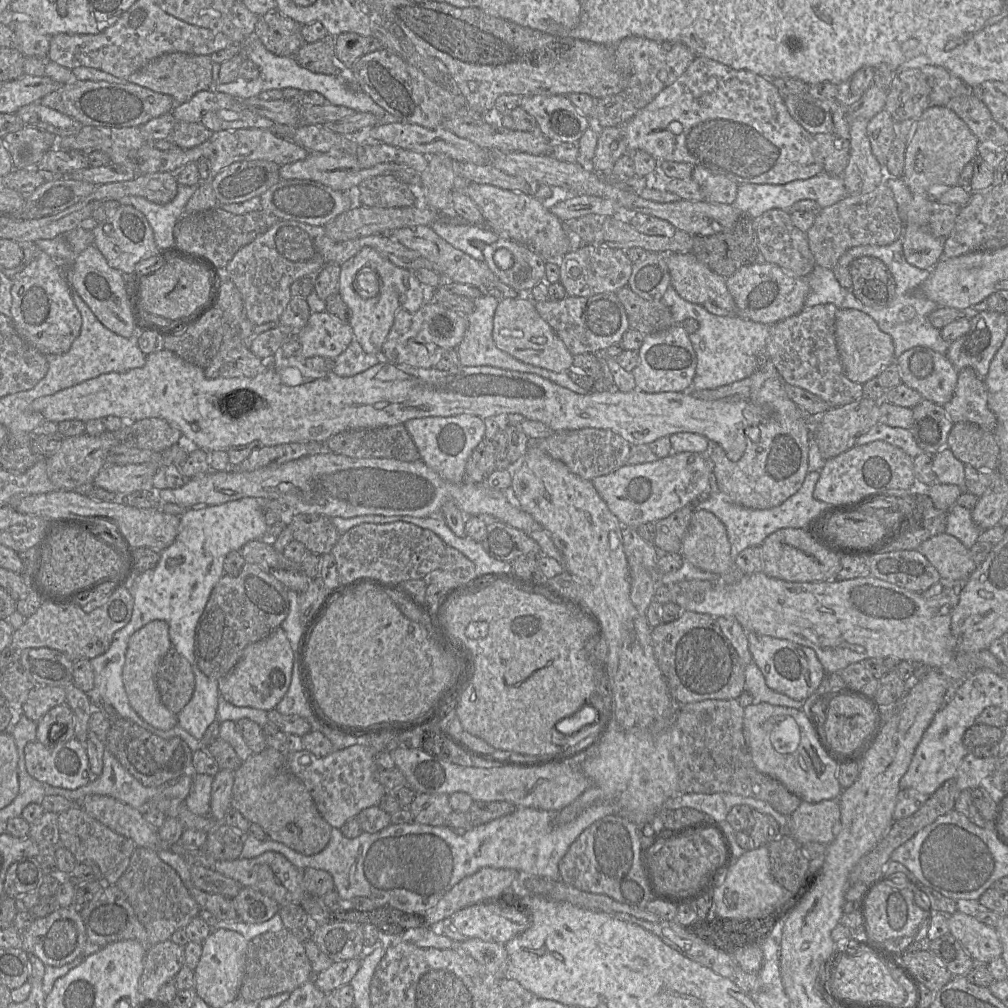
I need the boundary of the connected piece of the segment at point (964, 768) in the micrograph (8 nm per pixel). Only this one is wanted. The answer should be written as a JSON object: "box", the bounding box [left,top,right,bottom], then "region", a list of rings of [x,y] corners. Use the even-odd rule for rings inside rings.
{"box":[956,752,997,791],"region":[[[969,752],[962,760],[956,773],[957,787],[959,791],[973,790],[981,786],[981,782],[990,777],[997,768],[996,757],[977,758]]]}

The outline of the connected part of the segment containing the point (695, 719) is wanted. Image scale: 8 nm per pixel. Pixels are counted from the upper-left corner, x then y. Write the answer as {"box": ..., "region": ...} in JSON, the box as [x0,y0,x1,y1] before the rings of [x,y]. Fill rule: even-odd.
{"box":[670,700,802,816],"region":[[[704,700],[680,705],[670,727],[670,751],[678,771],[679,794],[728,793],[767,802],[785,816],[791,816],[802,800],[789,792],[779,781],[759,772],[753,764],[743,734],[744,708],[737,700]]]}

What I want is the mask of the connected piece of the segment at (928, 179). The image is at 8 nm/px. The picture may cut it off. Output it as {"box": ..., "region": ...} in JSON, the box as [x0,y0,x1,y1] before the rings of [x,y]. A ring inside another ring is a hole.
{"box":[904,106,979,195],"region":[[[947,106],[927,109],[912,125],[912,136],[905,151],[904,180],[912,195],[927,195],[932,186],[954,186],[967,163],[978,154],[979,141],[967,124]]]}

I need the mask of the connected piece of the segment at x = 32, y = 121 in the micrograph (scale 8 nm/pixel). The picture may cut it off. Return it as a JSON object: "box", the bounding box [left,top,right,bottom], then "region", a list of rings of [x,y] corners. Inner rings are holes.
{"box":[16,102,83,138],"region":[[[34,102],[21,107],[16,114],[26,126],[52,133],[59,138],[77,134],[83,127],[81,123],[57,110]]]}

